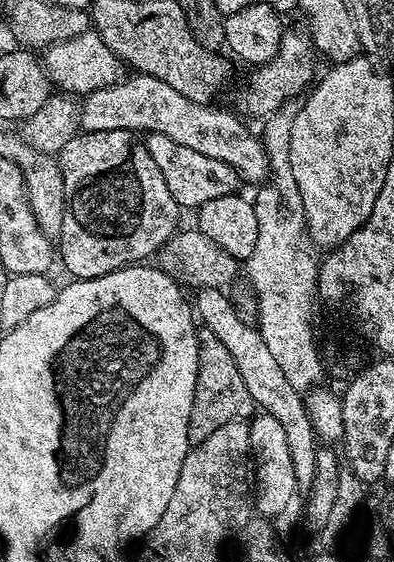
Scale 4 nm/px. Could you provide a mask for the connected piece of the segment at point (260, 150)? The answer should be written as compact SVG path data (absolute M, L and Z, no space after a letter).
M145 73L131 76L125 76L115 85L108 85L83 98L79 106L79 128L85 134L126 129L133 135L166 135L166 139L174 139L174 143L182 147L190 147L202 155L210 155L210 159L226 163L243 180L245 177L248 181L260 183L267 178L268 160L264 144L255 132L251 133L240 122L243 120L235 112L215 109L212 103L194 103L194 99L186 99L186 95L174 91L174 87L162 83L162 79L154 79Z

